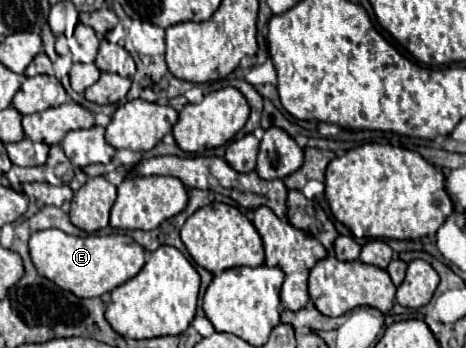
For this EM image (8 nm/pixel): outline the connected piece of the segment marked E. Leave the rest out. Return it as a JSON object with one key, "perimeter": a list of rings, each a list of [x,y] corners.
{"perimeter":[[[42,229],[36,231],[30,237],[30,257],[32,263],[36,265],[38,273],[50,281],[54,281],[58,287],[72,291],[76,297],[100,297],[102,293],[108,293],[122,285],[124,281],[132,279],[146,261],[146,251],[142,249],[140,243],[136,243],[128,235],[86,235],[86,237],[76,237],[76,235],[66,235],[64,231],[58,229]]]}

